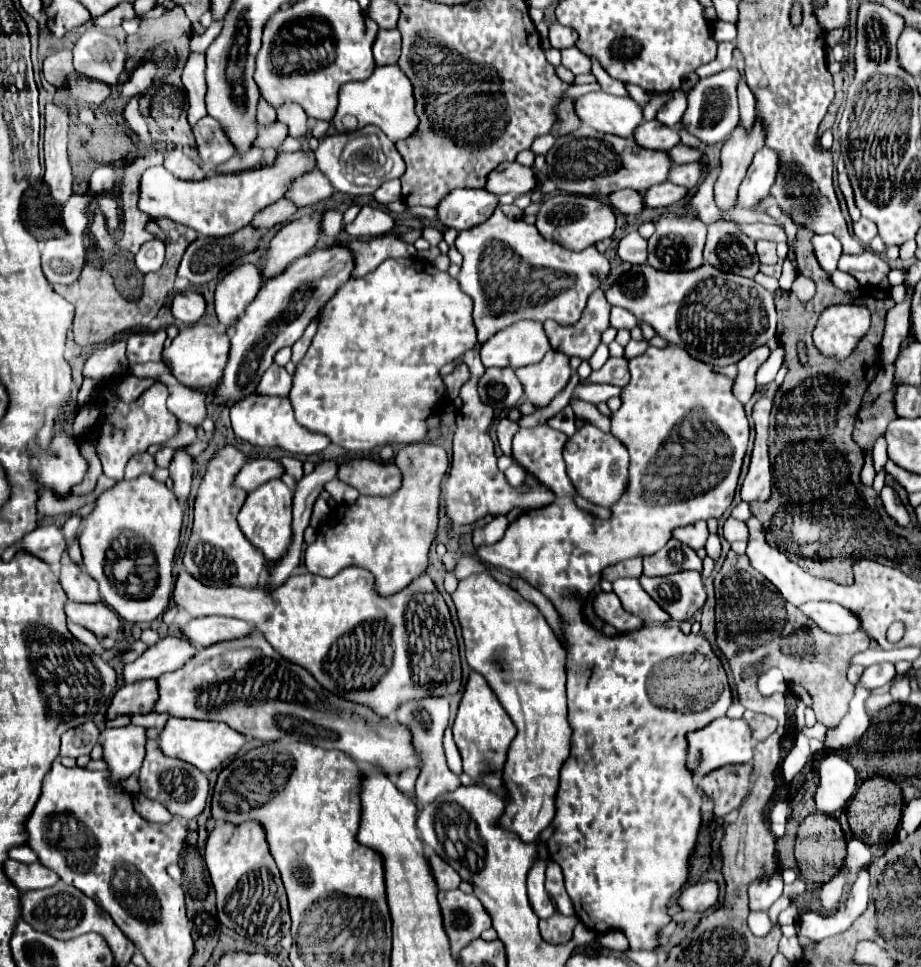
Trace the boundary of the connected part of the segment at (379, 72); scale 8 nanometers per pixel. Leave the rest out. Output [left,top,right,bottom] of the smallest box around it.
[334,66,416,142]

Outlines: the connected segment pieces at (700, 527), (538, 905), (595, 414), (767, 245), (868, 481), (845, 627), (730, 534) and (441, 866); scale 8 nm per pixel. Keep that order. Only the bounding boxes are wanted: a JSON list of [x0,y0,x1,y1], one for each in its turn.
[[672,520,708,550],[528,858,556,919],[572,400,610,433],[756,240,778,264],[860,448,876,486],[800,602,860,634],[724,518,748,542],[428,854,462,890]]

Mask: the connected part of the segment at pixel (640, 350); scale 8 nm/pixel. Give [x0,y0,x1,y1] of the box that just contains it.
[624,339,649,360]

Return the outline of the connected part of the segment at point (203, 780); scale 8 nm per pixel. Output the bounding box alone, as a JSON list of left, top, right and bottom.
[138,740,208,820]

